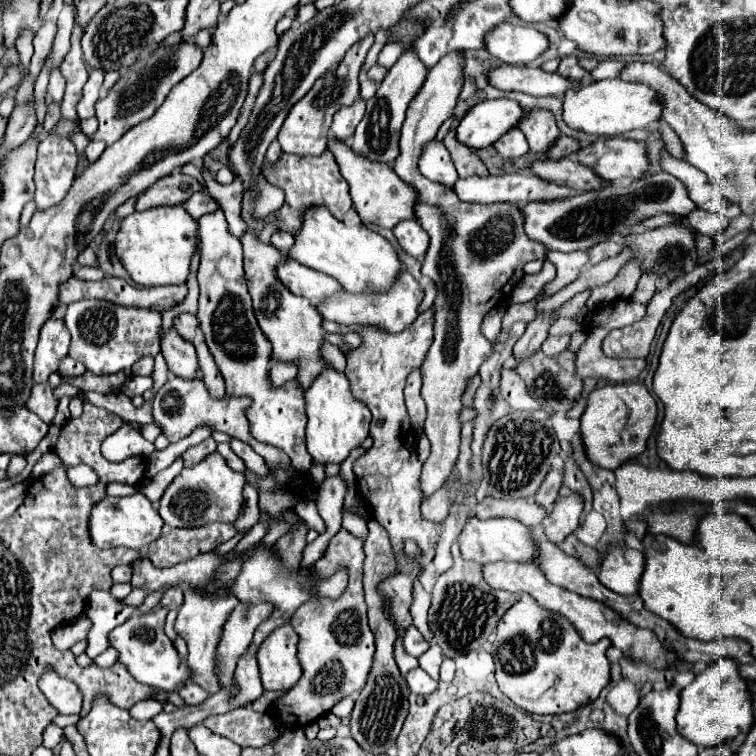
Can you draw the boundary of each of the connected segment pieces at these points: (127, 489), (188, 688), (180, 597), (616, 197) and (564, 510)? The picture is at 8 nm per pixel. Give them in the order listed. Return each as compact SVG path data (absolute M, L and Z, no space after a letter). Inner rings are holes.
M111 482L107 484L107 494L109 496L129 496L133 494L137 488L135 486L129 486L129 484L119 484L119 482Z
M193 682L185 684L183 688L179 688L179 692L177 692L177 694L185 700L185 704L187 704L187 706L203 704L203 702L207 700L207 696L209 696L203 688L199 688L199 684L193 684Z
M181 587L169 588L163 595L161 601L151 610L156 612L161 606L167 606L169 610L179 610L184 601L184 594Z
M657 172L657 174L645 174L643 178L631 182L629 186L607 182L599 190L589 190L579 196L527 202L523 206L523 216L525 216L525 232L531 240L543 242L551 250L575 252L575 250L593 248L595 244L605 240L607 234L613 232L621 236L629 236L631 228L643 222L645 218L663 212L687 216L691 210L695 210L695 204L689 198L683 182L671 174Z
M579 494L561 498L547 516L547 520L541 522L547 540L551 540L553 544L561 544L569 534L573 534L579 526L581 510L583 510L583 500L579 498Z

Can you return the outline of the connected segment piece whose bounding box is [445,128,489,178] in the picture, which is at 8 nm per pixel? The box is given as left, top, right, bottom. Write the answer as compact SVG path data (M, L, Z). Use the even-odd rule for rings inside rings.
M455 128L449 130L449 134L445 138L445 146L451 152L451 158L455 162L459 178L467 178L467 176L473 176L473 174L479 174L479 176L489 174L487 168L481 164L481 160L471 152L471 148L467 148L467 146L463 146L455 140Z

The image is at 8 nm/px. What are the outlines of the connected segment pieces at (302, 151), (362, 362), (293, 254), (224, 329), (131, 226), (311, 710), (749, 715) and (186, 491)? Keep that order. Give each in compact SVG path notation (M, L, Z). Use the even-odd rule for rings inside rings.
M373 36L355 42L347 54L343 56L343 60L339 62L339 66L331 72L325 72L315 86L289 110L281 130L279 130L279 144L283 148L283 152L287 154L297 154L297 156L319 156L327 150L327 130L331 126L333 114L341 108L341 106L351 106L355 102L355 98L359 96L359 72L361 66L365 62L365 54L373 44Z
M431 310L423 312L411 326L397 334L387 334L387 330L377 326L345 326L337 328L337 322L323 320L323 328L327 332L359 332L363 336L363 344L353 350L347 356L347 368L345 376L351 382L351 392L355 400L363 402L371 414L371 438L373 448L355 460L353 472L355 472L355 484L359 490L359 496L365 504L369 504L369 512L373 520L377 520L389 534L391 548L397 560L397 572L389 578L381 580L377 586L377 592L383 598L385 612L391 616L393 624L397 626L397 642L395 642L395 662L405 676L409 670L417 668L417 658L409 656L403 648L403 636L405 630L413 624L411 616L411 604L413 604L413 582L417 574L427 568L427 564L435 558L435 544L441 534L439 522L429 522L421 516L421 504L423 504L423 492L419 484L421 474L421 462L417 458L415 450L415 436L411 426L411 418L407 412L407 406L403 402L403 388L409 372L423 364L427 350L433 340L433 316ZM413 540L419 546L419 554L415 558L405 554L405 542Z
M317 204L307 208L303 214L303 224L293 238L295 244L287 250L287 258L333 276L347 292L385 292L401 272L401 262L397 260L393 246L383 236L363 224L347 226L337 220L327 206Z
M217 208L211 214L199 218L201 232L201 266L199 266L199 308L197 318L201 330L205 334L205 342L209 352L219 368L219 374L225 380L225 390L231 396L249 396L253 400L247 410L247 418L251 424L251 436L255 440L281 448L291 456L295 470L299 474L307 474L311 468L311 456L307 456L305 444L305 400L303 392L299 392L299 384L295 380L287 382L283 388L273 390L269 384L269 366L271 366L271 344L263 336L257 326L251 296L247 292L245 276L243 276L243 246L241 242L227 232L227 222L223 210Z
M181 206L149 208L143 212L133 212L121 220L111 248L133 282L139 286L185 284L189 260L195 252L195 230L197 220L193 220Z
M341 528L331 538L323 558L315 564L317 574L321 574L323 578L333 576L339 568L347 568L349 584L339 598L331 600L325 596L317 596L317 600L303 604L293 614L291 626L301 638L297 658L303 666L303 676L299 678L295 688L291 688L285 696L281 696L275 702L273 718L279 720L279 724L303 728L309 722L327 714L333 708L333 704L337 704L341 698L361 690L361 686L365 684L373 662L375 640L367 624L367 606L363 600L363 558L363 540ZM313 606L319 606L321 612L317 612Z
M719 660L711 666L707 666L703 672L695 676L695 680L681 692L681 706L677 712L677 732L689 740L691 744L699 748L711 748L719 746L727 740L735 740L739 734L747 734L753 726L753 712L751 712L751 700L747 696L747 682L739 676L737 664L733 660Z
M217 452L205 456L193 468L183 468L165 488L159 502L159 516L173 528L197 528L211 522L235 522L243 504L245 476L233 472Z

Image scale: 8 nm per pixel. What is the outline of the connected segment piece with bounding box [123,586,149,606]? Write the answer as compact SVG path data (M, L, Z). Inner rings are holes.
M135 586L133 590L131 590L131 594L123 600L123 602L127 602L127 604L131 604L131 606L139 606L141 602L143 602L143 598L147 596L147 588L143 588L143 586Z

